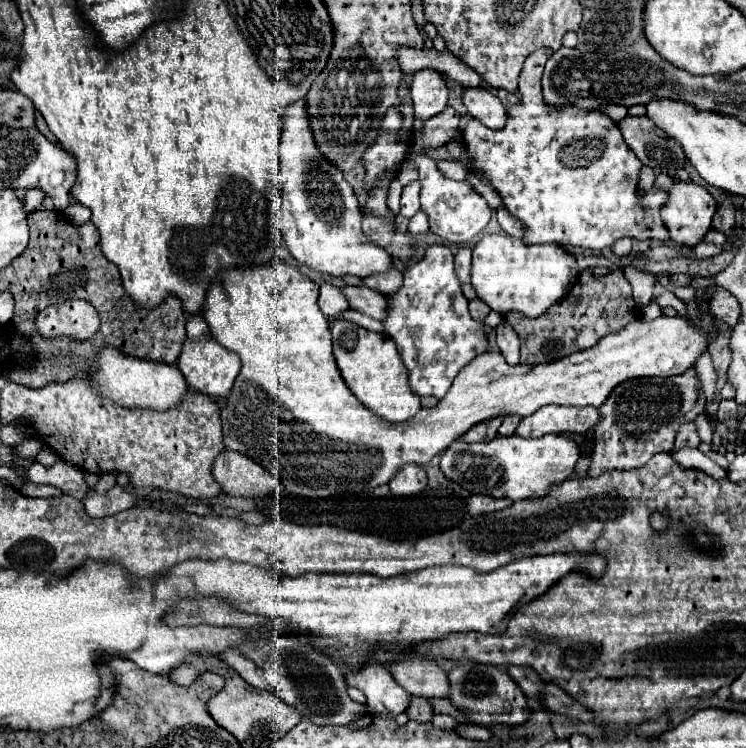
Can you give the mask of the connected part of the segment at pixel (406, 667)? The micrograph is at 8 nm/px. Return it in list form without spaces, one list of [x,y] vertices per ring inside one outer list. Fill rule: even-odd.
[[[418,658],[392,662],[388,670],[394,674],[396,682],[412,696],[422,698],[448,698],[448,678],[446,672],[430,658]]]

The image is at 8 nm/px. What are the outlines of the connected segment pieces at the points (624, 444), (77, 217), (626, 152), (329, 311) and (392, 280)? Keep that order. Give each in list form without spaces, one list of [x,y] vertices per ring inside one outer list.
[[[690,368],[680,376],[670,376],[670,378],[638,378],[624,382],[616,386],[610,394],[610,398],[600,406],[602,422],[594,428],[594,438],[596,446],[592,452],[592,466],[588,470],[588,476],[600,476],[610,470],[634,470],[644,466],[654,454],[658,452],[672,452],[674,448],[674,438],[678,434],[678,428],[688,420],[692,422],[706,406],[702,404],[702,390],[700,382],[696,376],[696,370]]]
[[[70,204],[70,206],[64,210],[64,214],[66,214],[66,218],[68,218],[70,222],[74,222],[74,224],[84,224],[84,222],[90,220],[90,210],[88,210],[86,206],[82,206],[82,204]]]
[[[540,48],[526,58],[518,86],[520,102],[508,108],[508,122],[502,130],[490,130],[478,120],[470,118],[462,134],[470,154],[472,170],[488,178],[502,196],[508,212],[526,224],[526,244],[554,242],[560,246],[602,250],[610,248],[624,236],[636,240],[670,240],[668,228],[660,218],[660,206],[664,206],[666,194],[664,190],[656,190],[652,186],[652,190],[648,190],[644,198],[638,198],[638,174],[642,162],[624,142],[618,124],[598,110],[576,110],[574,106],[564,110],[550,110],[544,104],[540,78],[550,54],[552,50]]]
[[[324,284],[320,286],[320,298],[318,298],[318,306],[322,310],[322,314],[332,320],[334,316],[350,310],[350,304],[344,296],[344,292],[332,284]]]
[[[392,268],[388,270],[388,274],[374,274],[364,278],[364,284],[384,296],[390,296],[390,294],[396,294],[396,290],[400,290],[402,274],[398,272],[398,268]]]

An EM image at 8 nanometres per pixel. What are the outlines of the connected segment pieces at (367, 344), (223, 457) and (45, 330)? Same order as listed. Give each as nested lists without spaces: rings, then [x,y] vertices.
[[[334,320],[330,324],[334,356],[340,364],[340,374],[354,396],[378,416],[390,422],[404,422],[420,410],[420,396],[408,386],[408,370],[398,354],[396,344],[386,334],[366,330],[348,320]]]
[[[224,450],[218,454],[212,474],[228,496],[266,496],[280,488],[274,474],[264,470],[260,464],[252,462],[248,456]]]
[[[84,300],[54,304],[36,316],[36,330],[44,338],[66,336],[74,342],[86,342],[98,332],[98,328],[98,312]]]

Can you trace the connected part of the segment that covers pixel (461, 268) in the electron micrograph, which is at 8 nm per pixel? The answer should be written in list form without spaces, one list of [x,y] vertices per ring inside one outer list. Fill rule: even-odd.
[[[460,248],[454,258],[454,270],[460,282],[470,282],[470,264],[472,264],[472,250]]]

